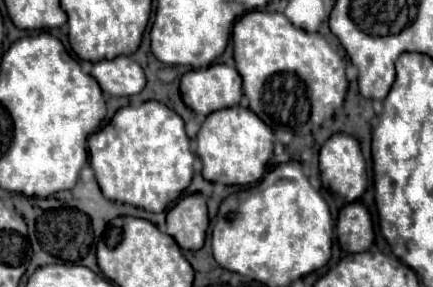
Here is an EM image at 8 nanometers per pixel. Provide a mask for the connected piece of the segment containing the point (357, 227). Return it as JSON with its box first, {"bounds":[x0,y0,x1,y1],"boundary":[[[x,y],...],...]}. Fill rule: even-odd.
{"bounds":[337,201,373,253],"boundary":[[[360,201],[346,204],[339,211],[337,219],[337,239],[343,251],[361,253],[373,243],[373,225],[369,211]]]}

